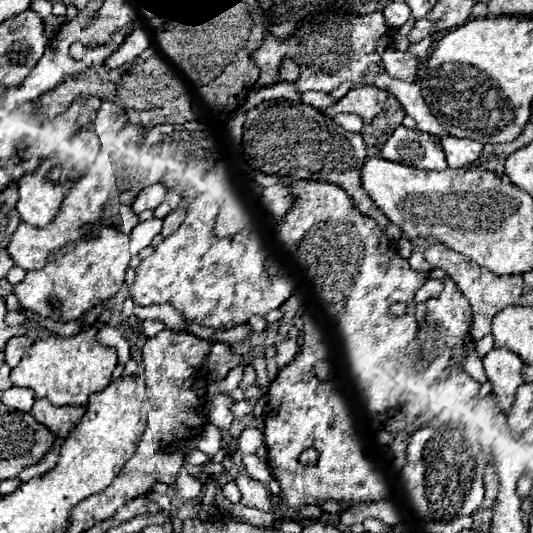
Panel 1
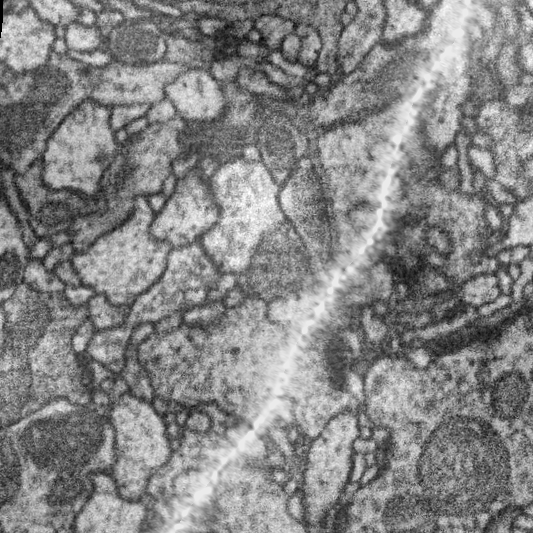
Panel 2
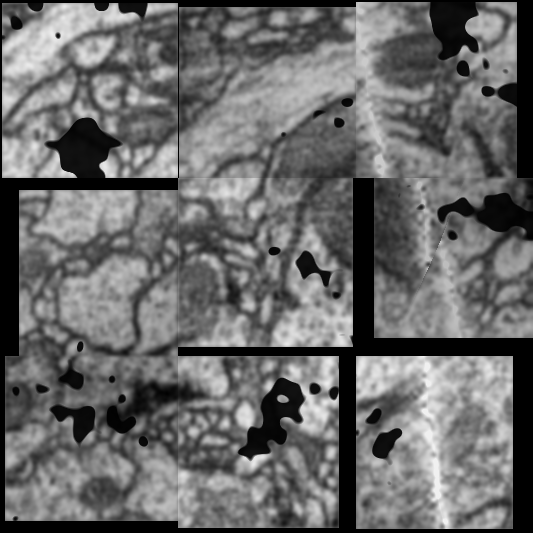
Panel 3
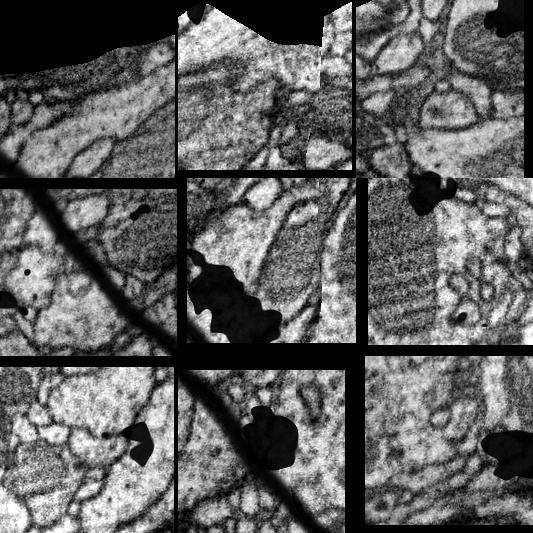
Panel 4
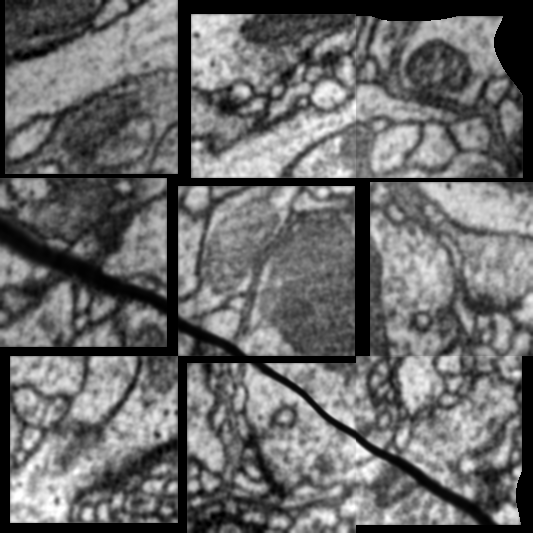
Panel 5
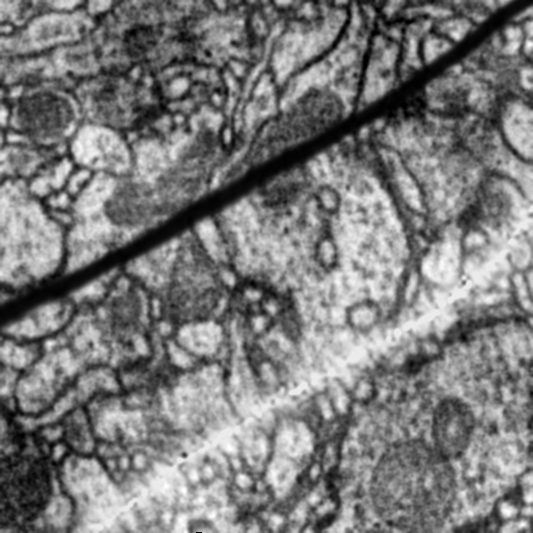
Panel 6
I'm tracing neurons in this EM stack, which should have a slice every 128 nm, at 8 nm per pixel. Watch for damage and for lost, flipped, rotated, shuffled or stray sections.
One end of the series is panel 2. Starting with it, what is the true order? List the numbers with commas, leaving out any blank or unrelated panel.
2, 6, 3, 5, 4, 1

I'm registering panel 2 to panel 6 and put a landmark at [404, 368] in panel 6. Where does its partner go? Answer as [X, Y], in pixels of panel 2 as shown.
[467, 348]

